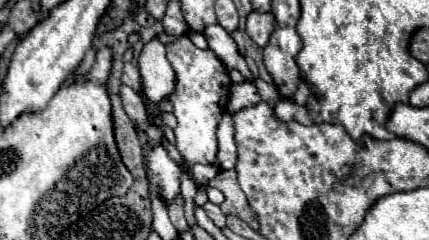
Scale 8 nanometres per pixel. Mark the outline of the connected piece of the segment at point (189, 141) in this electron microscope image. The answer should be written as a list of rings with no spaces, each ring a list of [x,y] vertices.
[[[181,36],[177,42],[167,44],[167,60],[175,72],[175,90],[167,96],[167,100],[173,104],[173,114],[177,118],[177,150],[189,164],[213,164],[217,156],[215,130],[227,108],[231,88],[227,66],[217,60],[213,50],[197,48],[187,36]]]

